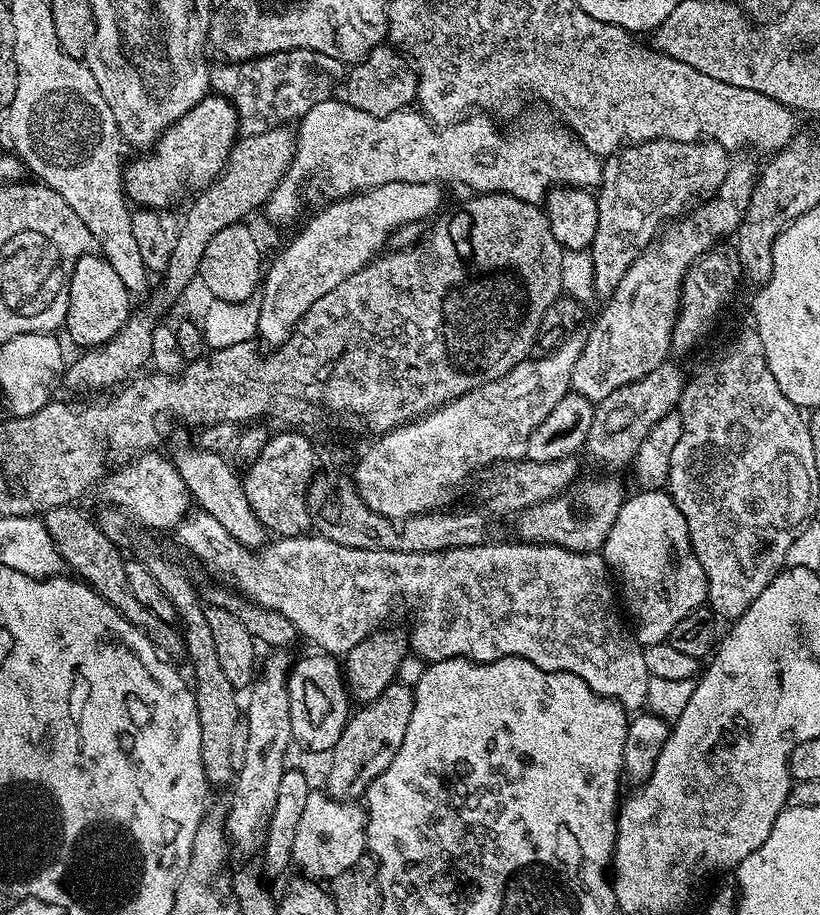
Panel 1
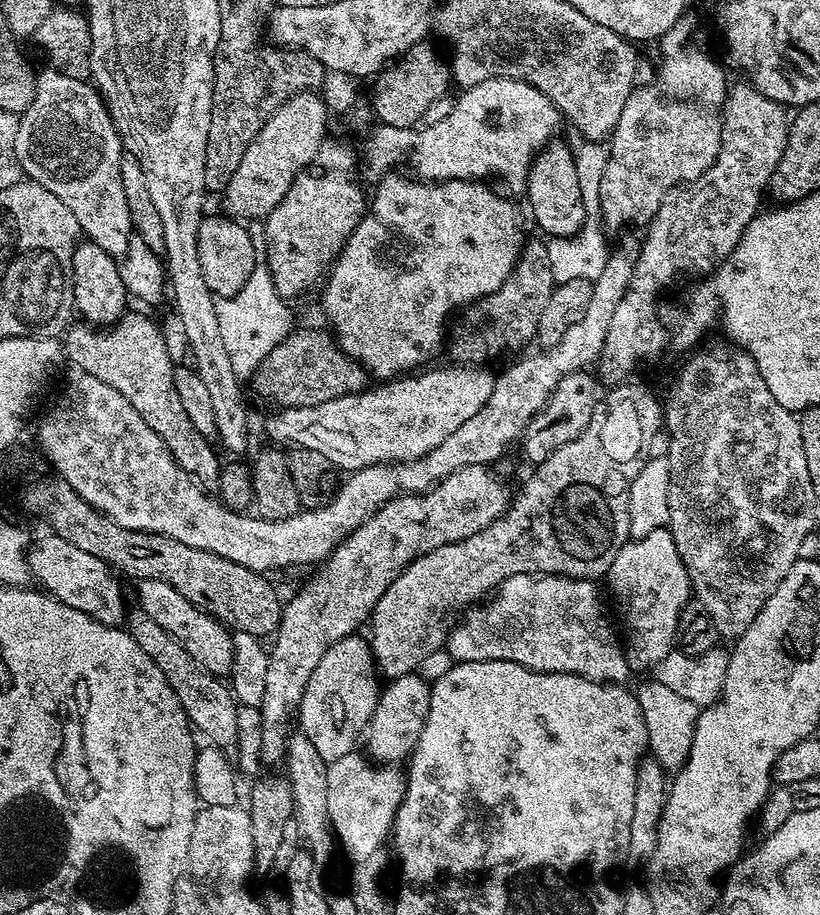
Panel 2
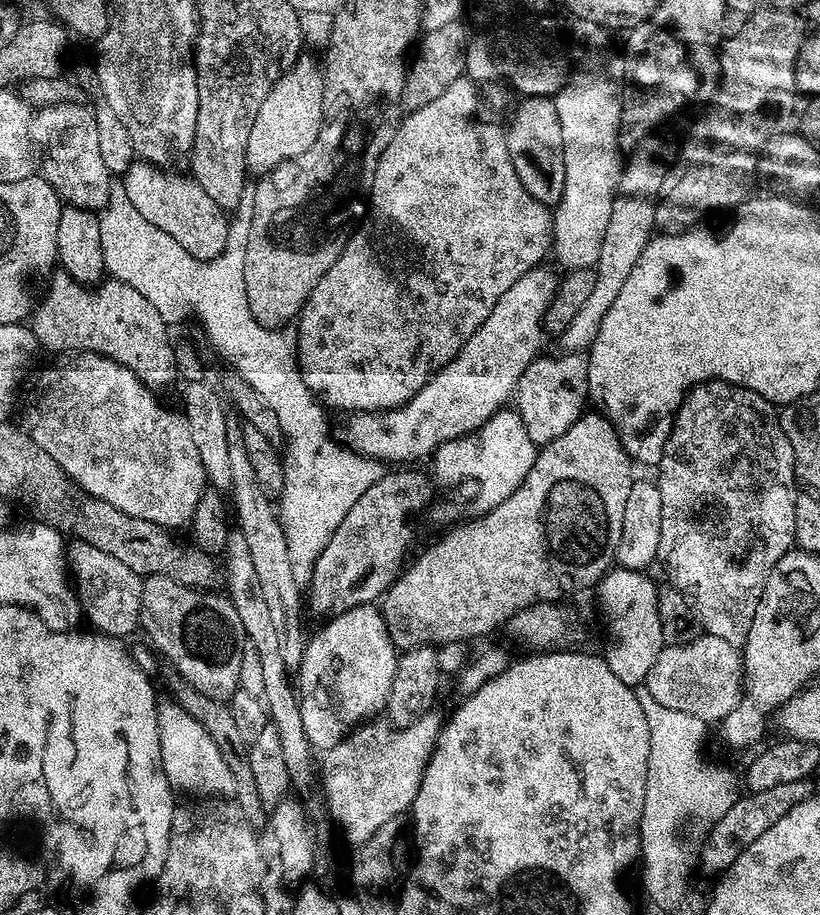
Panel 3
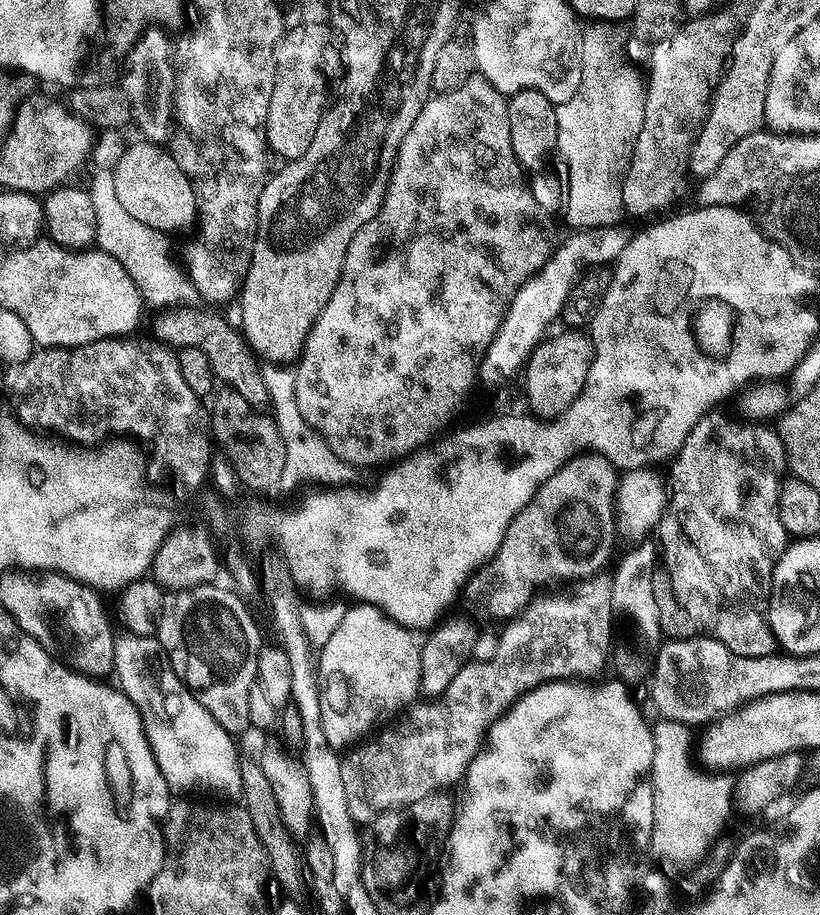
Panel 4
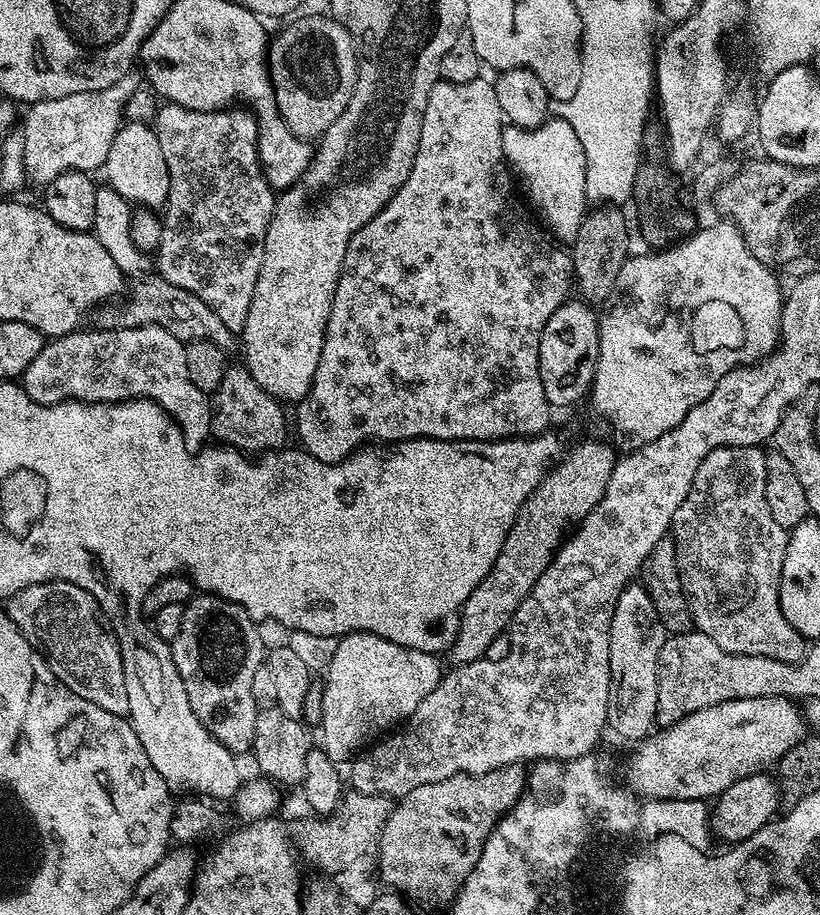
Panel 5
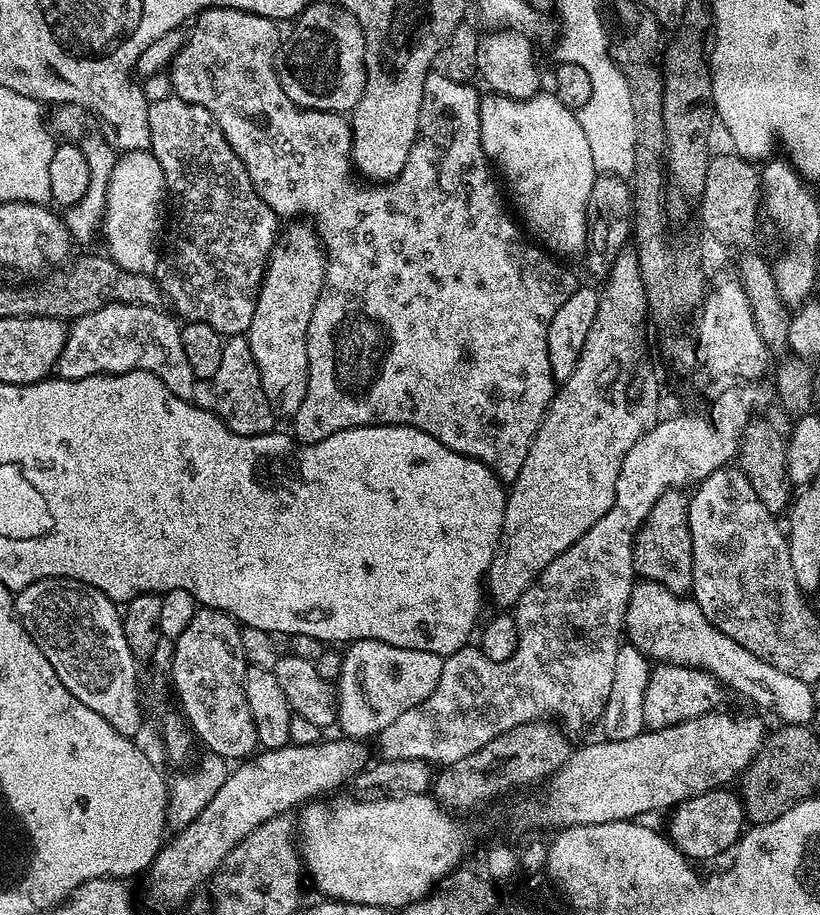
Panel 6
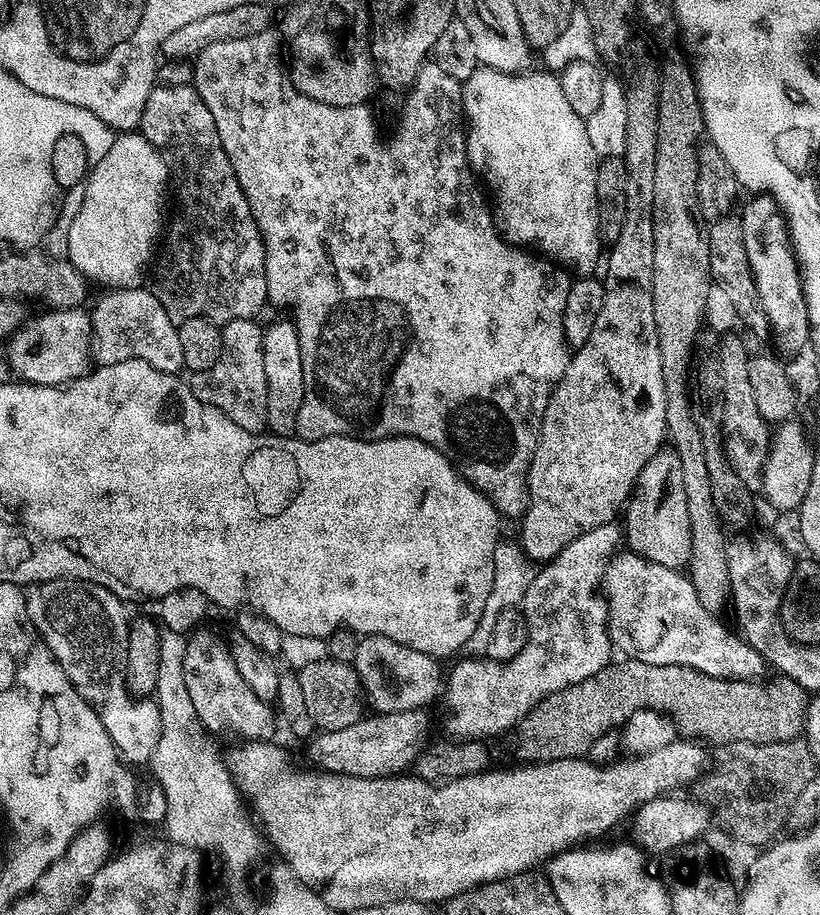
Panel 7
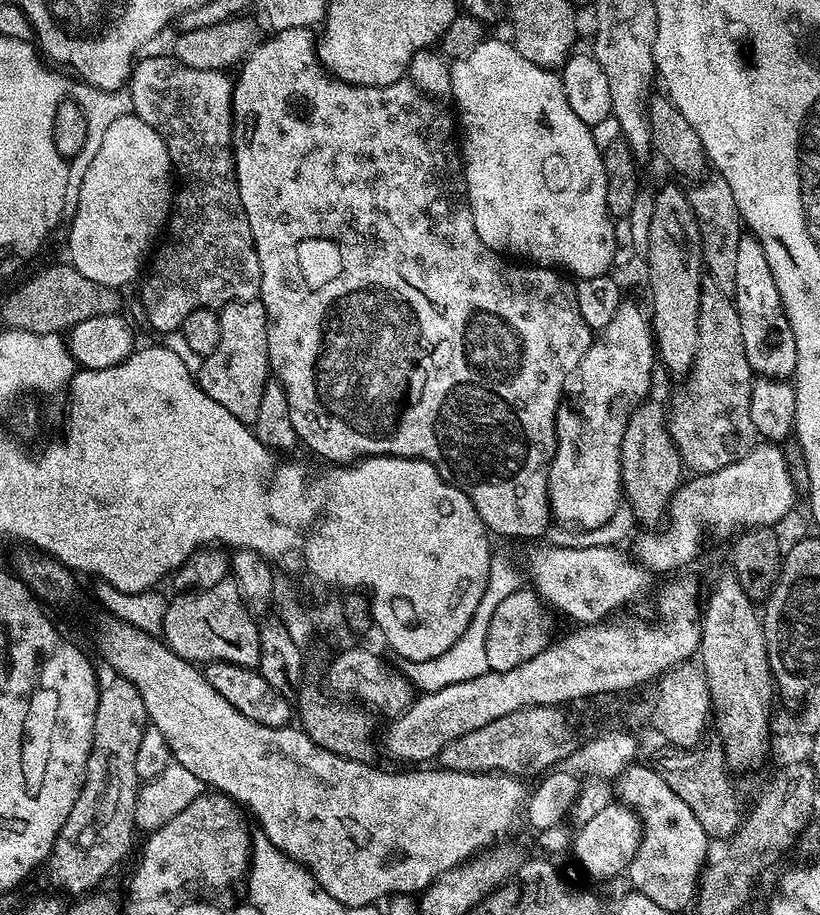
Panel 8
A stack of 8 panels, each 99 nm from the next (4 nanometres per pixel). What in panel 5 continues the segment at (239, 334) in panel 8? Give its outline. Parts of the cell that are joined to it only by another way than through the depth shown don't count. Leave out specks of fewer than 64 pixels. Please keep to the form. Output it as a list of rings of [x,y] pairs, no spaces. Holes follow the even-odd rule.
[[[229,366],[222,382],[218,382],[215,392],[211,393],[211,435],[217,436],[221,445],[239,448],[248,454],[263,454],[279,449],[285,443],[284,435],[290,432],[289,421],[288,424],[284,421],[284,408],[280,401],[260,388],[247,367],[239,367]]]

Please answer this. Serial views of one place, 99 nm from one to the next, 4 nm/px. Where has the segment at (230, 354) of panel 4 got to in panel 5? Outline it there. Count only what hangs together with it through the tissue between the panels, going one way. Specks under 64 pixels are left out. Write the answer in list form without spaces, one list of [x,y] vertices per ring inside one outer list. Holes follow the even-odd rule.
[[[158,274],[148,275],[137,275],[126,292],[126,297],[128,296],[127,323],[131,327],[158,324],[164,330],[170,330],[170,334],[174,334],[174,338],[185,342],[209,340],[214,342],[214,346],[225,350],[232,350],[235,344],[237,347],[237,337],[223,325],[222,318],[218,318],[218,314],[214,314],[214,310],[210,310],[210,306],[206,306],[206,302],[202,302],[202,298],[190,294],[190,290],[182,290],[178,286],[166,282],[166,278],[162,278]]]

